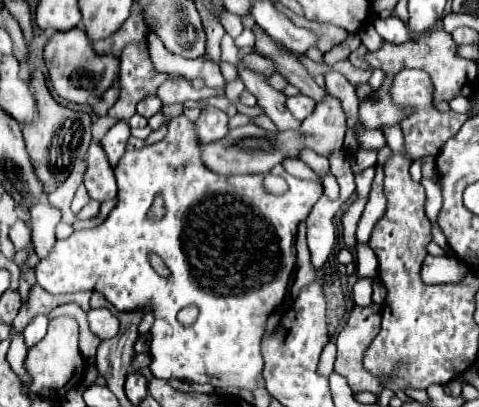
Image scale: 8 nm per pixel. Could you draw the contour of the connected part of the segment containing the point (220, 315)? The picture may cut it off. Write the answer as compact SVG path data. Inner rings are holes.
M179 115L175 119L169 121L169 131L165 135L163 141L159 143L153 143L153 145L145 145L141 149L135 149L135 151L127 151L119 165L115 167L115 177L117 177L117 185L119 185L119 203L117 207L111 211L111 215L107 217L105 223L101 223L99 227L95 229L83 229L83 231L75 231L71 237L67 239L61 239L55 243L51 255L43 261L39 261L39 265L35 267L35 277L37 277L37 283L49 291L49 293L75 293L75 291L99 291L103 293L113 305L115 309L119 311L143 311L143 307L149 307L147 311L153 313L155 317L155 323L151 327L151 373L153 377L157 379L181 379L181 381L193 381L193 383L209 383L213 385L215 389L225 389L225 387L239 387L239 389L245 389L245 391L255 391L263 379L263 357L261 357L261 351L259 351L259 343L261 343L261 337L265 333L265 321L269 317L269 313L283 301L285 293L287 293L287 285L289 285L289 279L291 279L291 273L293 273L293 267L295 267L295 235L297 235L297 225L301 219L305 219L311 211L311 207L315 205L315 201L323 195L323 185L317 183L317 181L305 181L305 179L297 179L293 175L289 175L283 165L277 165L271 169L273 175L279 175L283 177L287 183L289 183L289 189L281 195L273 195L265 189L263 185L263 175L231 175L231 177L225 177L225 175L217 175L217 173L211 173L199 159L199 141L195 137L195 129L193 129L193 123L185 117L185 115ZM155 195L161 195L163 197L163 203L165 203L165 215L159 219L159 221L151 221L149 217L149 209L151 209L151 201ZM151 255L159 255L163 259L163 263L169 267L171 271L171 277L167 283L161 283L161 277L155 273L155 269L151 267L149 263L149 257ZM185 305L197 305L199 307L199 317L195 319L193 325L181 325L177 321L177 313L185 307Z

